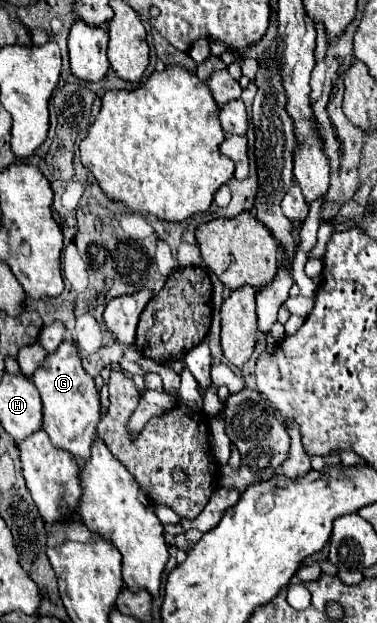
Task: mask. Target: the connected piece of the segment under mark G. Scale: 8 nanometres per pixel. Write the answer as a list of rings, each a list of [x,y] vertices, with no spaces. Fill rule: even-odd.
[[[62,342],[56,352],[46,354],[44,364],[32,374],[42,398],[42,430],[50,436],[52,444],[72,452],[76,458],[88,460],[92,442],[96,440],[96,426],[100,422],[100,394],[94,378],[88,376],[80,362],[80,352],[74,342]]]

